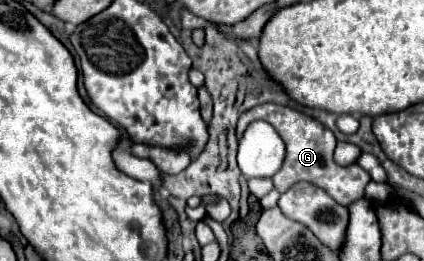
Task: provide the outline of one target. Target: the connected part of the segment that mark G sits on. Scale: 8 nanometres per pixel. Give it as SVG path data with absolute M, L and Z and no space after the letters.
M260 104L260 106L254 106L252 110L244 112L240 118L238 118L238 126L236 126L236 138L240 138L246 130L246 126L254 120L266 120L270 122L276 132L280 134L280 138L284 140L286 144L286 158L284 158L284 164L282 168L274 174L274 186L278 192L282 190L288 190L294 182L300 182L300 180L306 180L306 182L312 182L320 188L324 188L328 192L330 198L334 198L338 204L342 206L348 206L350 202L354 200L360 200L364 198L364 188L366 184L370 182L370 174L366 170L362 170L358 164L350 164L350 166L340 166L334 162L332 158L332 152L334 152L334 146L336 146L336 138L334 134L324 126L320 124L316 118L310 118L306 114L302 114L300 110L294 110L290 106L280 106L280 104Z

